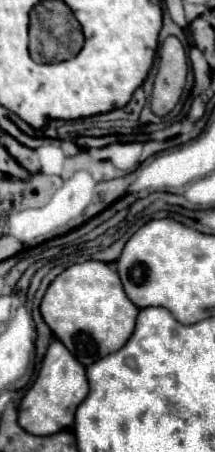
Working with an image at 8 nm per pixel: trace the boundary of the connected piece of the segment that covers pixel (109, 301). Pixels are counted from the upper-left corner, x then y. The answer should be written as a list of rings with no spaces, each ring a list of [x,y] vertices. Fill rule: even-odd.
[[[86,261],[68,267],[50,283],[42,297],[40,311],[52,333],[82,365],[88,367],[118,351],[130,339],[140,309],[126,297],[118,271],[112,263]]]

